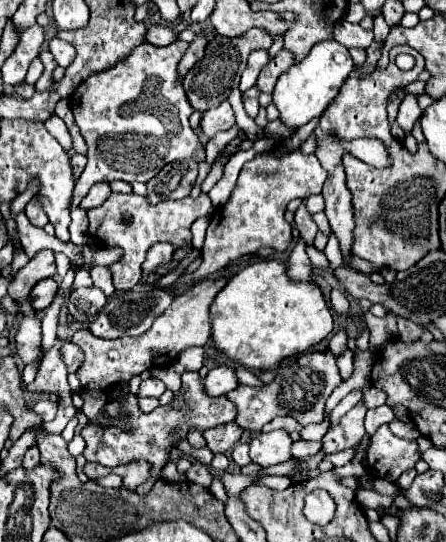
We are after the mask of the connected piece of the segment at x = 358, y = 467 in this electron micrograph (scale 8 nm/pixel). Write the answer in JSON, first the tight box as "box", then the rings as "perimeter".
{"box":[333,434,371,478],"perimeter":[[[367,434],[364,436],[362,441],[359,444],[358,452],[353,458],[353,460],[343,466],[343,467],[335,467],[333,469],[334,474],[337,476],[344,478],[348,476],[355,476],[355,477],[362,477],[369,473],[369,468],[367,464],[362,463],[366,459],[366,450],[368,449],[370,445],[370,438],[371,436],[368,436]]]}

